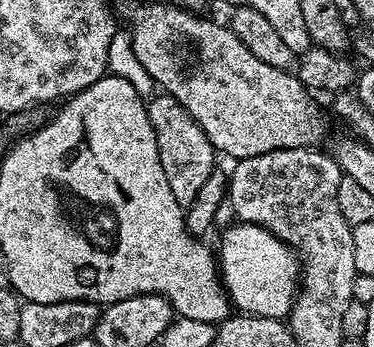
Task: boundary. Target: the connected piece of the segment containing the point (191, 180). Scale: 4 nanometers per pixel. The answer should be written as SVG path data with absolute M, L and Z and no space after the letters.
M157 92L147 102L150 115L150 127L154 127L154 135L158 139L158 159L162 159L162 171L166 171L166 183L170 183L170 192L178 199L181 207L194 203L194 195L210 179L212 170L217 168L218 154L216 148L206 139L206 131L198 127L198 123L174 99L171 93Z

